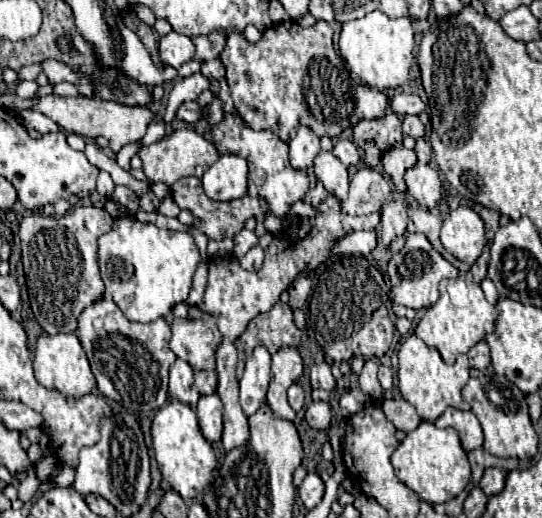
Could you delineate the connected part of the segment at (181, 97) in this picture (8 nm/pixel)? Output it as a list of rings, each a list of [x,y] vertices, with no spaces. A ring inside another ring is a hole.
[[[195,73],[195,75],[189,75],[189,77],[183,77],[183,79],[177,79],[173,91],[169,93],[169,99],[167,99],[167,109],[165,109],[165,121],[171,123],[179,105],[185,103],[185,101],[193,101],[199,97],[201,91],[209,89],[209,79],[201,73]]]

